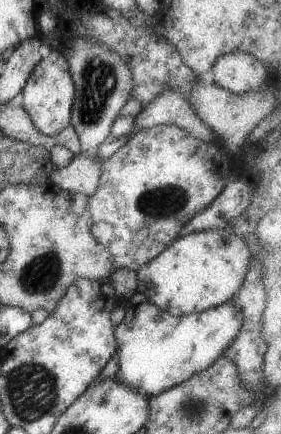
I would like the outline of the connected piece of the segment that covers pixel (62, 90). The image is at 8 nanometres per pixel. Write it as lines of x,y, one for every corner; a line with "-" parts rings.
62,48
52,49
49,56
37,63
20,92
23,98
21,106
30,116
32,127
50,137
55,137
70,124
74,101
74,80
70,75
69,67

